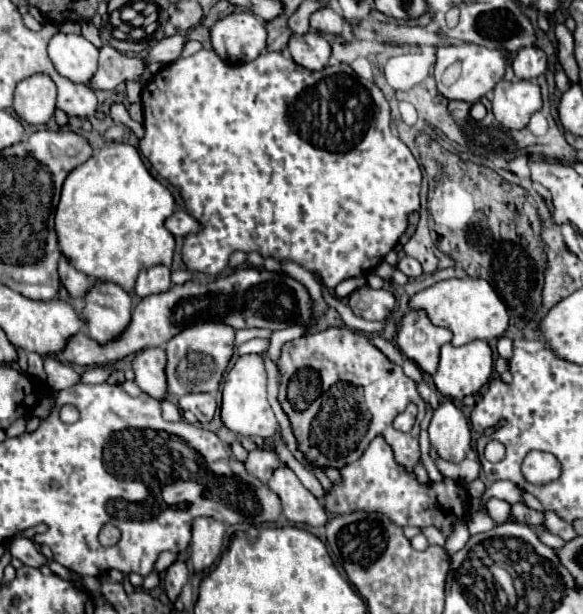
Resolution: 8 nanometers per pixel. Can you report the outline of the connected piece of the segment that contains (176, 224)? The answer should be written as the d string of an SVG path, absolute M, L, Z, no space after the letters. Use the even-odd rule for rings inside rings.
M175 211L171 217L165 219L165 227L173 233L173 235L189 235L201 229L201 225L187 213L187 211Z

